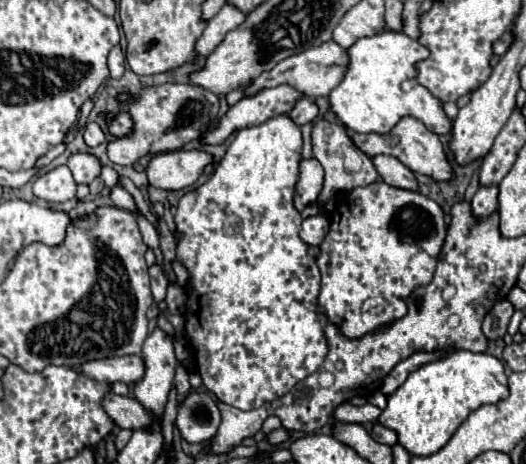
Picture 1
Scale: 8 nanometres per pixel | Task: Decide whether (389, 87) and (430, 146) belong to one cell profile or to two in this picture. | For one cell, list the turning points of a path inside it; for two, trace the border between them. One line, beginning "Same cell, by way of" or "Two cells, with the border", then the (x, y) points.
Two cells, with the border (388, 135), (394, 129), (394, 126), (406, 116), (417, 118), (420, 122), (424, 123), (428, 130), (439, 135)

